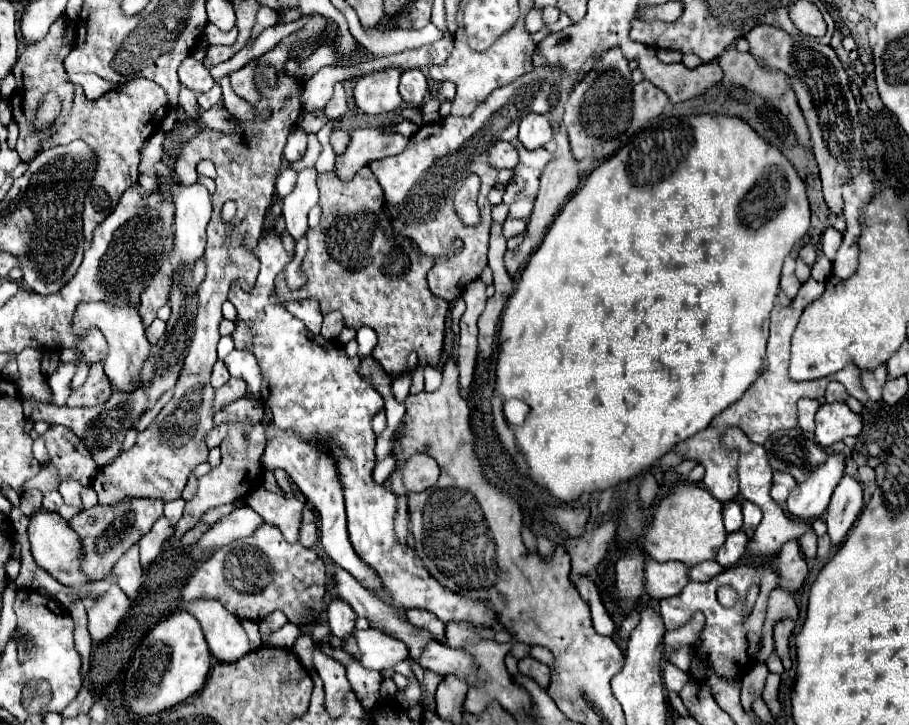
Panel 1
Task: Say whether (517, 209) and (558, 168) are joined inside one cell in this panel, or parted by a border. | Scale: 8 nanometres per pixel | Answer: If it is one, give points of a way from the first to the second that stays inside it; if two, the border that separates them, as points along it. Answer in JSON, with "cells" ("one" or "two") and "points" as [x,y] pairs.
{"cells":"two","points":[[527,219],[532,215],[532,210],[534,209],[543,171],[551,162],[551,159],[553,159],[552,150]]}

